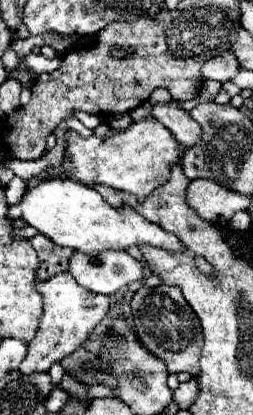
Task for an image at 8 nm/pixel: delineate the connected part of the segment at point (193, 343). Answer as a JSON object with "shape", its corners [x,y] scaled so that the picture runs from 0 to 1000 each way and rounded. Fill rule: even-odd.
{"shape":[[[561,689],[514,728],[522,742],[522,771],[538,781],[538,800],[553,824],[577,843],[593,843],[617,863],[632,863],[656,877],[664,901],[696,896],[751,896],[759,906],[783,906],[791,896],[791,839],[798,839],[798,786],[751,733],[711,708],[711,694],[696,689],[617,689],[577,694]]]}

